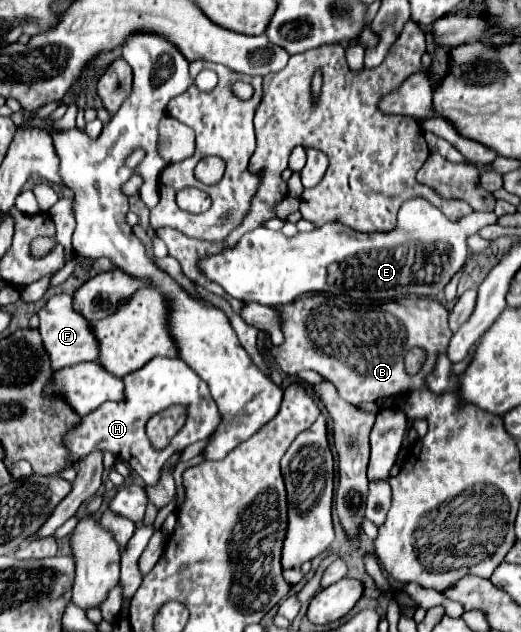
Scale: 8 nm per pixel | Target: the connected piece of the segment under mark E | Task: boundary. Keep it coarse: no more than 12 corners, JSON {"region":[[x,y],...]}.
{"region":[[426,198],[390,232],[342,222],[260,228],[200,260],[230,296],[268,306],[318,292],[436,298],[466,236]]}

